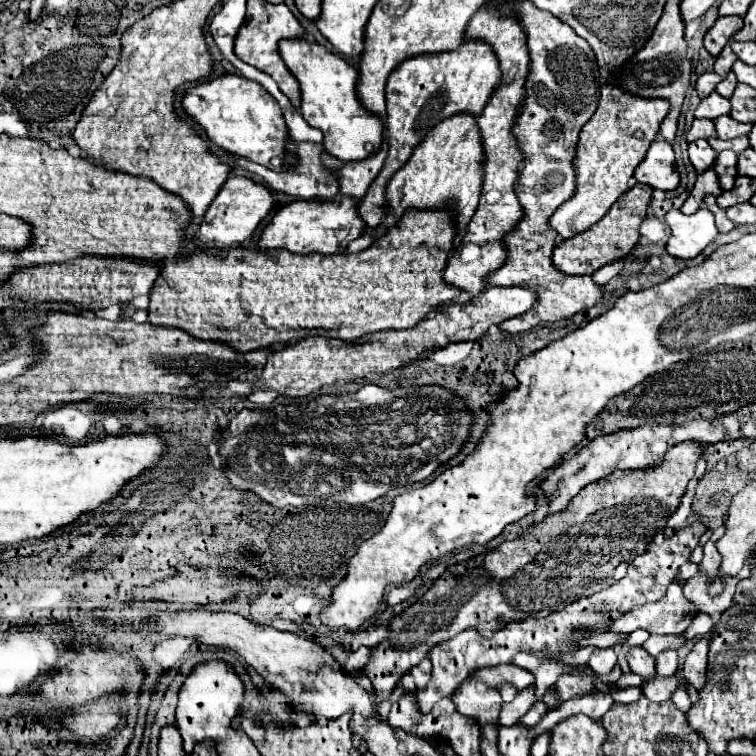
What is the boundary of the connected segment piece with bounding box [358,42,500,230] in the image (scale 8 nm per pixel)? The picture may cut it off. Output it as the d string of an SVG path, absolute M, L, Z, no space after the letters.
M482 42L462 44L454 52L442 52L438 56L418 56L402 62L388 78L386 84L386 128L390 138L388 156L384 168L370 184L366 196L358 204L358 214L372 230L376 228L382 218L386 216L386 184L396 170L400 170L408 158L412 156L414 148L424 140L424 136L442 120L456 116L456 114L472 114L480 116L486 100L494 92L494 86L500 80L500 68L494 52L486 48Z

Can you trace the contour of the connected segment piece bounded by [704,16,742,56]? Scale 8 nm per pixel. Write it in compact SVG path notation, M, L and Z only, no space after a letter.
M722 16L714 22L714 26L706 32L704 36L704 48L712 54L718 56L720 50L728 44L732 34L742 28L742 18L740 16Z

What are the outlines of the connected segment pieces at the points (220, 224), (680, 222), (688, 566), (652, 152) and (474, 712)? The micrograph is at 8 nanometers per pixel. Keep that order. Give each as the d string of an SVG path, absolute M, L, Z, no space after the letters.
M230 176L206 210L200 230L194 234L194 238L200 242L200 250L208 250L212 244L214 248L228 248L230 244L240 244L248 240L258 224L268 216L272 202L272 194L266 186L256 184L246 176Z
M700 208L690 216L682 214L680 210L670 210L664 218L672 230L666 250L670 256L682 260L696 258L718 234L714 226L714 216L708 208Z
M687 562L679 569L678 580L674 580L670 586L668 586L668 592L662 600L658 602L652 602L652 604L644 604L644 606L638 606L634 608L632 612L624 614L622 618L618 618L610 630L612 632L634 632L638 628L644 628L648 630L650 634L682 634L686 632L686 628L692 624L692 620L698 616L698 608L694 602L690 602L684 594L682 594L682 580L698 574L698 565L692 562Z
M654 140L646 152L646 158L634 172L634 178L658 190L674 190L680 182L674 170L674 150L666 140Z
M464 680L454 694L454 704L458 706L458 712L478 720L478 724L482 726L500 724L500 692L482 684L480 680Z

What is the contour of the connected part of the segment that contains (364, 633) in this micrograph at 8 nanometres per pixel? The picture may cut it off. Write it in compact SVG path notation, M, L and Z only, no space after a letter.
M388 624L384 626L376 626L376 628L364 628L364 630L358 630L352 634L352 650L358 650L360 646L378 646L386 636L390 634L390 628Z

